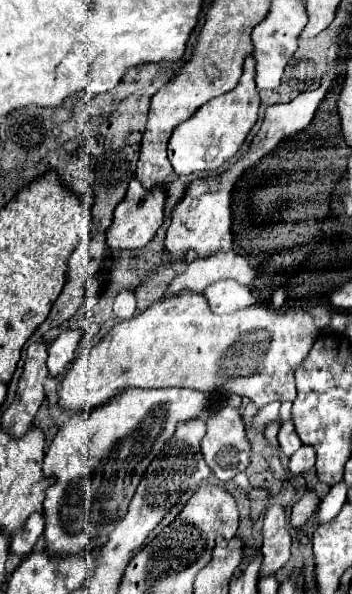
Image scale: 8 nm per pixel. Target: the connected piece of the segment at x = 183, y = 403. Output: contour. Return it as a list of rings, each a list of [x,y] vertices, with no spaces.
[[[122,389],[104,405],[98,405],[90,413],[74,413],[56,433],[50,449],[44,457],[44,473],[56,477],[56,483],[46,489],[44,519],[46,519],[46,549],[58,555],[76,555],[84,547],[100,537],[100,545],[106,543],[112,529],[128,511],[134,491],[146,473],[150,461],[160,453],[162,445],[174,435],[178,421],[206,419],[214,401],[208,393],[192,389]]]

